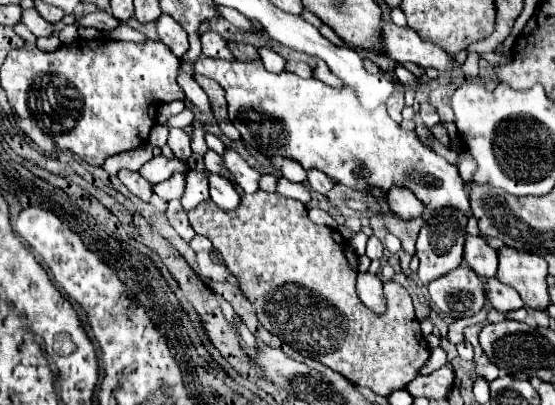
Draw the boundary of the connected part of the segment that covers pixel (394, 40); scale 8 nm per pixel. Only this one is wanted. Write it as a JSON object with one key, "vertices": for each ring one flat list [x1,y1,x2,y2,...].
{"vertices":[[384,21,384,53,398,63,414,61,420,67,434,67,440,73,452,71,452,55,438,45,422,41,410,27,398,27,392,21]]}

